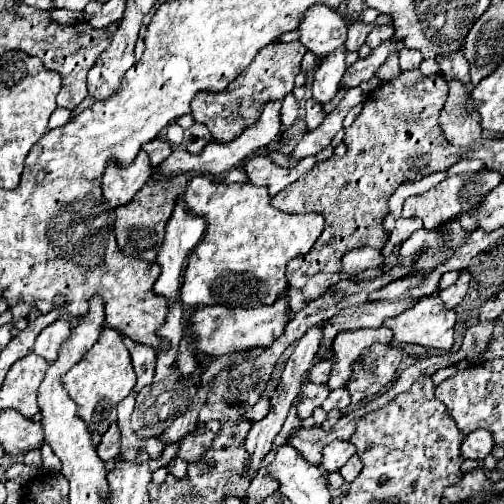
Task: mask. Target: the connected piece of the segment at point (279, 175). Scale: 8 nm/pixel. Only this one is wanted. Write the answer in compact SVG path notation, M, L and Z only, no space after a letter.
M256 155L256 157L248 159L242 169L246 171L246 181L248 183L252 183L252 185L266 185L270 195L274 197L282 189L286 189L292 181L296 181L300 175L310 171L314 167L314 163L316 163L316 157L306 157L296 167L286 169L286 167L274 165L274 161L270 157Z

